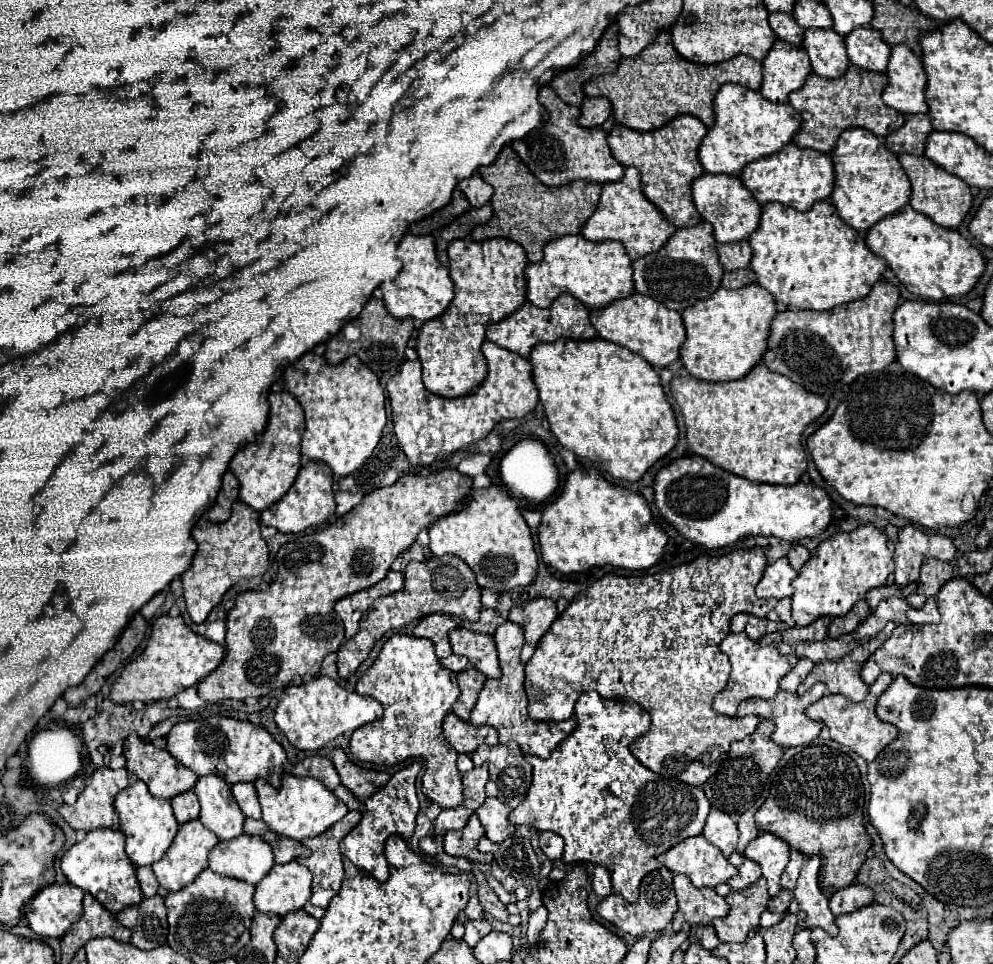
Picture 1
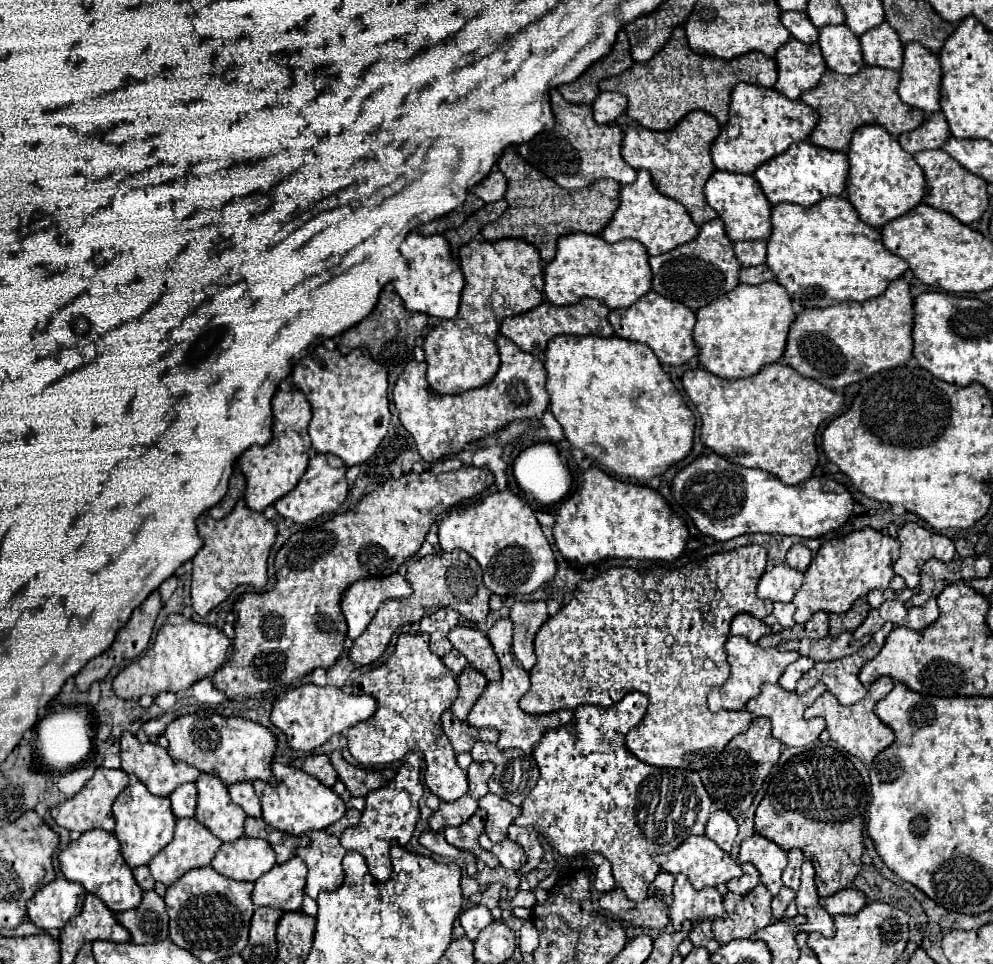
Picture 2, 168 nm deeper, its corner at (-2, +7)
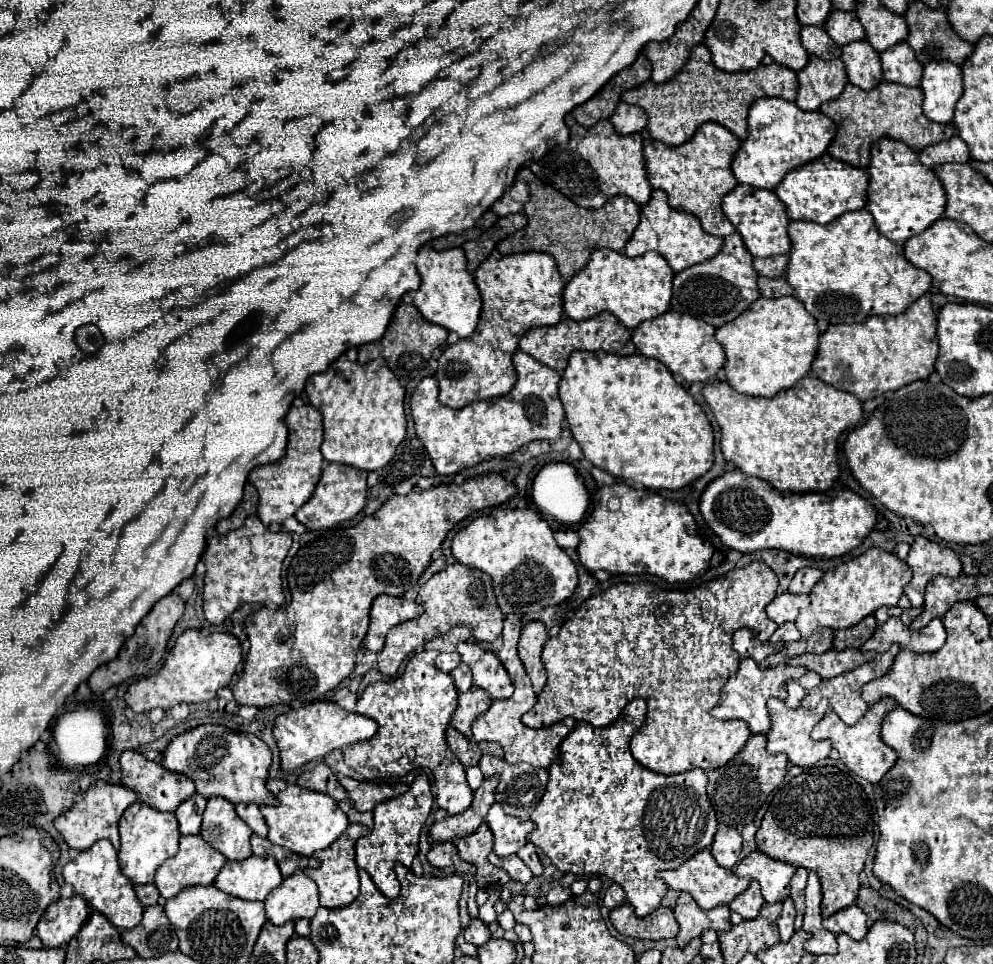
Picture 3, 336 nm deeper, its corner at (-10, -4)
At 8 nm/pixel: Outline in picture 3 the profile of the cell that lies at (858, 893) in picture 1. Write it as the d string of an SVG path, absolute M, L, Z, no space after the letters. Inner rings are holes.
M850 905L838 913L834 913L832 917L824 919L824 927L832 933L846 933L850 935L854 941L860 941L866 937L868 933L868 917L866 913L858 907L858 905Z

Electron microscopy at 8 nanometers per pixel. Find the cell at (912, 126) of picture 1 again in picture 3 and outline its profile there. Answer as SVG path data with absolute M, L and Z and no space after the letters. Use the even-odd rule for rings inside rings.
M954 135L952 139L944 141L944 143L936 143L936 145L922 149L920 161L922 161L922 165L926 165L930 169L940 163L968 163L970 151L968 151L968 145L958 135Z

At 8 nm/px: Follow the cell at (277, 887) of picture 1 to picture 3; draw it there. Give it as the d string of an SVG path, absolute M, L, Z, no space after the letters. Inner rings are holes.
M302 871L286 877L272 895L264 901L266 917L274 925L284 925L296 919L312 919L320 907L318 887Z

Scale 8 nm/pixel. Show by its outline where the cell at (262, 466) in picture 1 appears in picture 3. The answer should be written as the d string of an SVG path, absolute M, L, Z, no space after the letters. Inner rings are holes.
M312 405L304 407L292 407L286 417L288 423L288 447L286 455L272 463L272 465L260 465L250 473L250 481L258 489L260 505L258 505L258 517L266 527L274 523L282 523L286 517L294 515L314 493L316 483L322 473L324 457L320 453L322 445L322 415Z

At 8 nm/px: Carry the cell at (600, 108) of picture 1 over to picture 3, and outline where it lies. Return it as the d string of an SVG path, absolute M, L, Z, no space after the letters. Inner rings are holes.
M620 103L614 111L614 115L610 117L610 121L614 123L614 129L618 135L630 135L630 133L638 133L646 127L648 115L644 109L636 107L636 105Z

